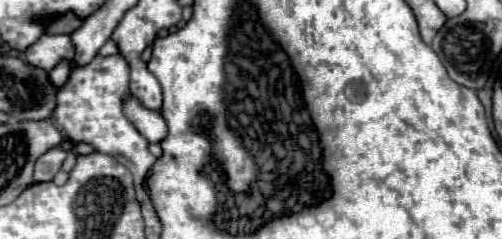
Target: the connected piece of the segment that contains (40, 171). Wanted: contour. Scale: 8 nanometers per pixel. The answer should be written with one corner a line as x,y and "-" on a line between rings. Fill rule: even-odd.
59,147
49,149
49,153
41,155
37,165
35,165
35,183
43,183
43,181
53,181
53,177
57,175
57,171
61,169
63,161
65,161
67,153

